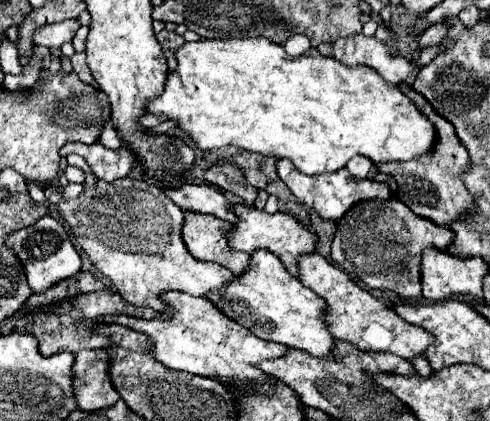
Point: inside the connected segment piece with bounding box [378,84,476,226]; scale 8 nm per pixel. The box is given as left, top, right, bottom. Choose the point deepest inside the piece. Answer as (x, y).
(432, 186)

